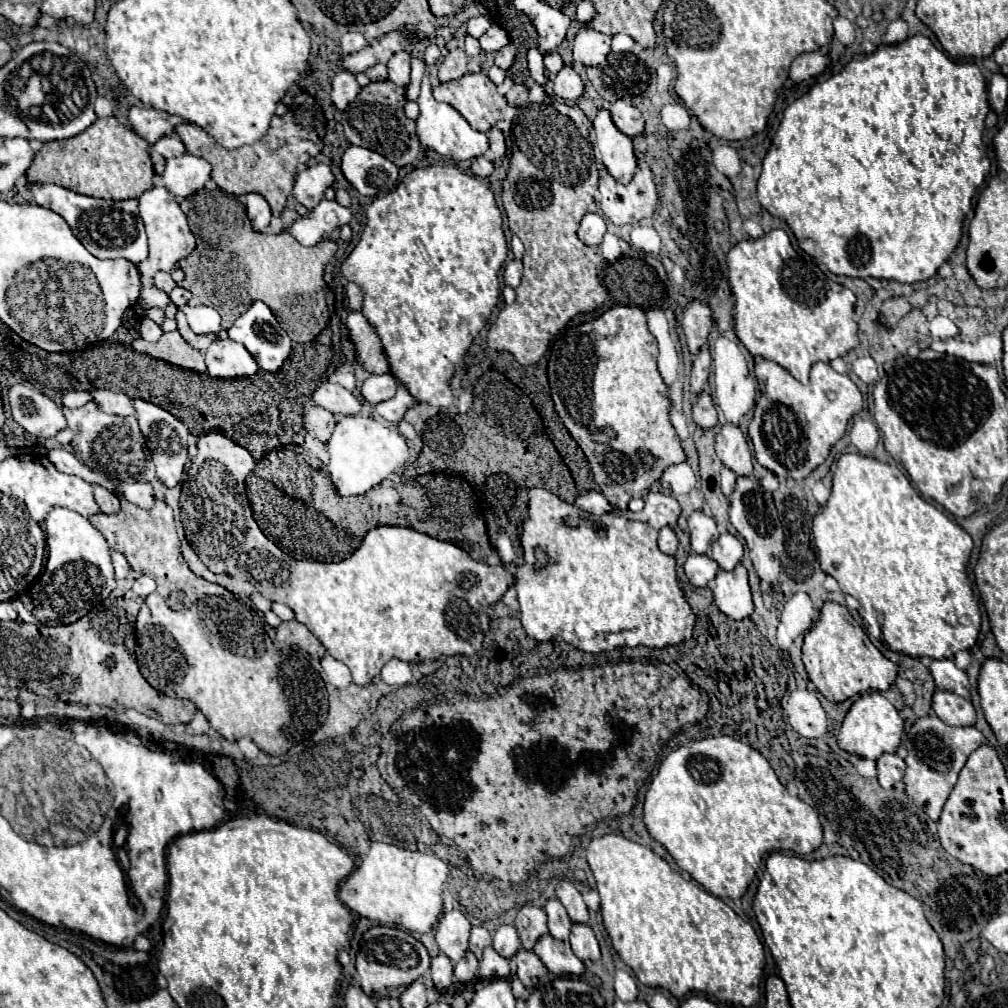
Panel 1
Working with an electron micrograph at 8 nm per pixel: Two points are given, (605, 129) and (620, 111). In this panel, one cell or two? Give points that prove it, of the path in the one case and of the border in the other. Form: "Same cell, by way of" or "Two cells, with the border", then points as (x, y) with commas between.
Two cells, with the border (607, 106), (612, 123), (616, 125), (616, 129), (632, 138)

